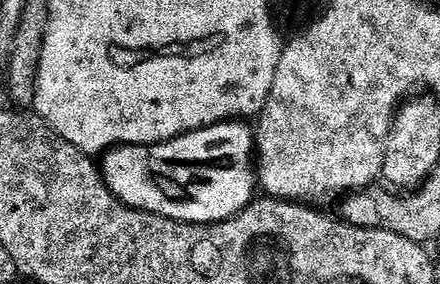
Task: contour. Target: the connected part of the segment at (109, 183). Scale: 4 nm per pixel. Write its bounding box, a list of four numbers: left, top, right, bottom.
[99,121,255,223]

